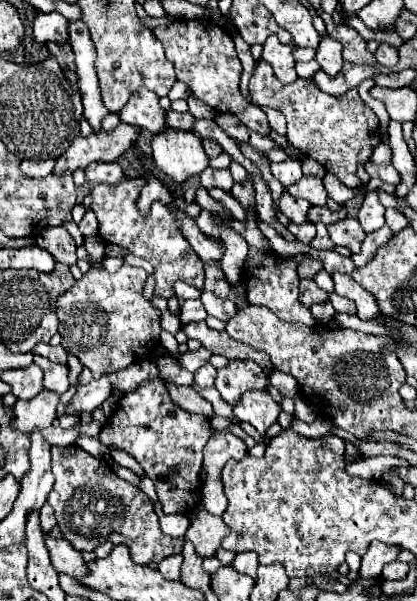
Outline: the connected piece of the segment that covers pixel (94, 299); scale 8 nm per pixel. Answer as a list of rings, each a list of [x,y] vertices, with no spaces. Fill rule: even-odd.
[[[122,266],[116,274],[100,268],[90,270],[70,290],[58,296],[56,314],[62,348],[90,368],[94,378],[118,372],[148,358],[156,350],[162,314],[142,296],[144,282],[144,268]]]

